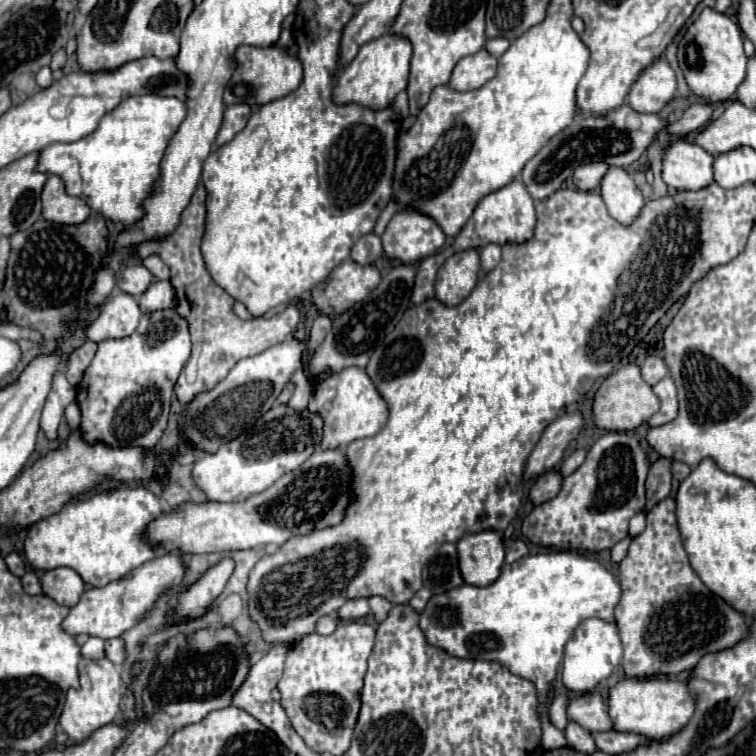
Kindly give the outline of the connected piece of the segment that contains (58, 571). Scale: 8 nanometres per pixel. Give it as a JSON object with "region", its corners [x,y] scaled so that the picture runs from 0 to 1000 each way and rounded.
{"region":[[[73,751],[54,762],[57,786],[70,791],[83,802],[99,802],[112,783],[112,770],[107,762],[94,751]]]}

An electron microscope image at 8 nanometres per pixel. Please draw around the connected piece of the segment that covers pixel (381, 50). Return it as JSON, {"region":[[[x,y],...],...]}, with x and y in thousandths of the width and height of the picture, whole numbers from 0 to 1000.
{"region":[[[509,45],[480,58],[472,74],[454,87],[443,114],[443,135],[472,135],[485,143],[509,143],[522,132],[522,127],[538,116],[541,103],[541,82],[544,82],[544,56],[528,45]]]}

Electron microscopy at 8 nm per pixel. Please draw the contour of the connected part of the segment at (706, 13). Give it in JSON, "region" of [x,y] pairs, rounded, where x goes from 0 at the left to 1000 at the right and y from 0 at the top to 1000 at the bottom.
{"region":[[[933,11],[925,24],[906,40],[896,58],[898,90],[906,95],[911,116],[938,135],[964,132],[972,127],[978,108],[985,103],[988,74],[983,69],[983,42],[972,26],[943,11]]]}

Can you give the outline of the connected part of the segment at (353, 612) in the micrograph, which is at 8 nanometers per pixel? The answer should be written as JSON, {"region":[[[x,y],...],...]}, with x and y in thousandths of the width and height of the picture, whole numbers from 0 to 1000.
{"region":[[[472,791],[472,794],[459,794],[451,804],[448,804],[448,817],[451,820],[478,820],[488,812],[488,799],[483,791]]]}

